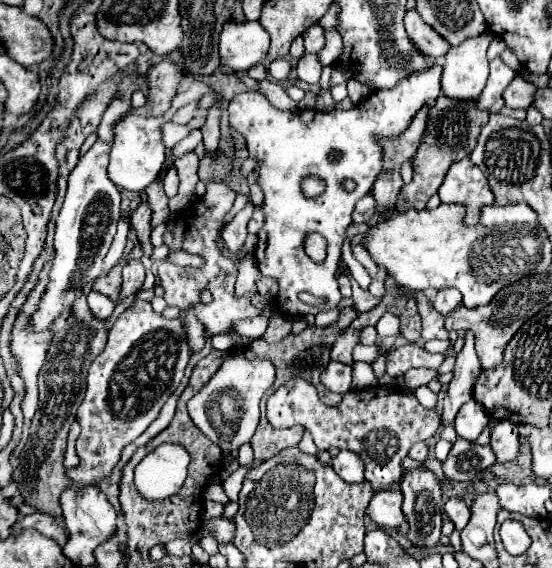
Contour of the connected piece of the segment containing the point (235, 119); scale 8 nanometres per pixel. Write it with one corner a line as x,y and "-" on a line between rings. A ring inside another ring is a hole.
436,63
432,69
414,73
396,85
392,91
374,91
362,105
350,111
334,109
322,113
310,111
280,111
270,105
270,101
260,93
240,93
230,105
230,125
244,135
250,159
256,159
254,173
258,185
264,193
262,211
266,223
258,233
258,245
254,251
258,269
266,277
274,277
280,285
274,297
274,307
290,317
302,317
308,313
318,313
318,307
304,305
298,301
300,291
320,293
328,301
324,309
338,307
342,295
336,283
336,267
342,255
342,243
346,239
346,229
350,227
354,205
372,191
376,177
384,171
384,149
372,137
372,133
382,133
384,137
400,137
412,117
428,103
434,101
440,91
442,65
-
330,151
342,151
342,159
328,161
-
306,175
318,175
326,181
326,191
316,199
306,199
300,191
300,179
-
352,179
356,183
354,191
344,189
344,181
-
308,233
318,233
328,243
328,255
322,263
312,261
304,251
304,241

